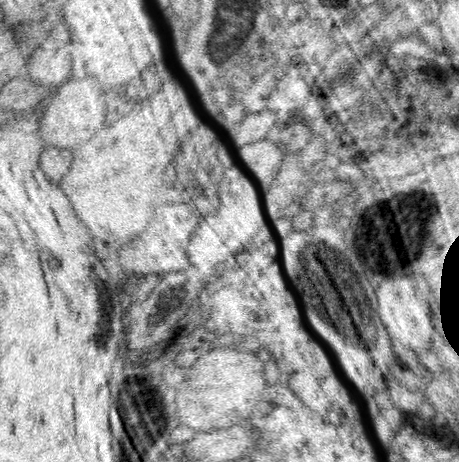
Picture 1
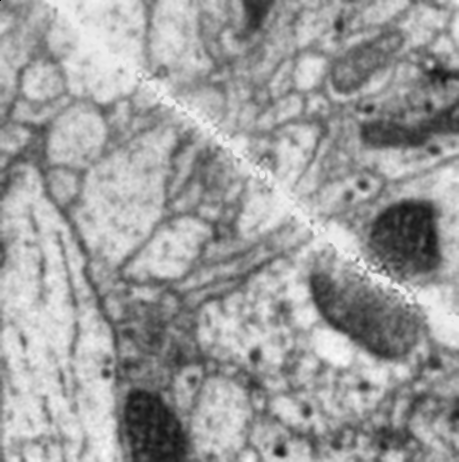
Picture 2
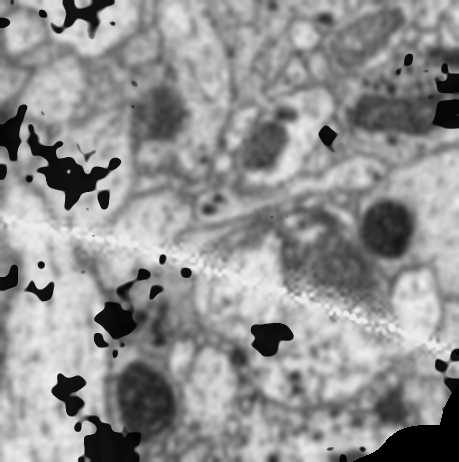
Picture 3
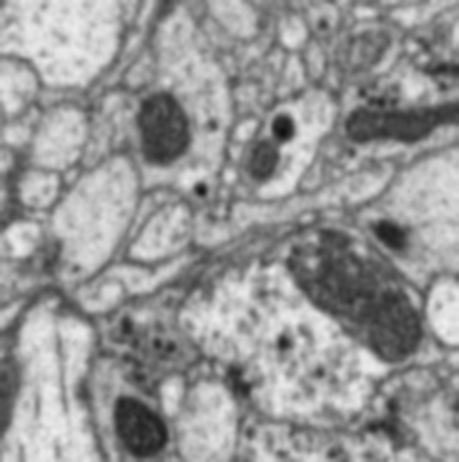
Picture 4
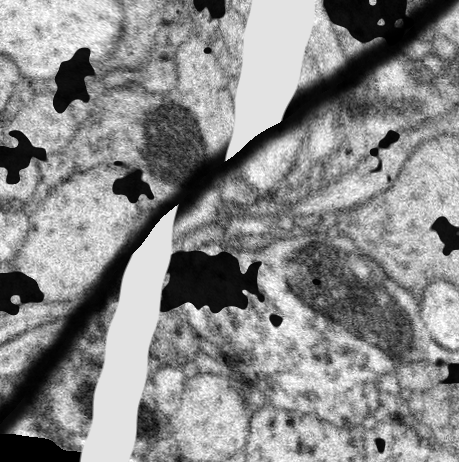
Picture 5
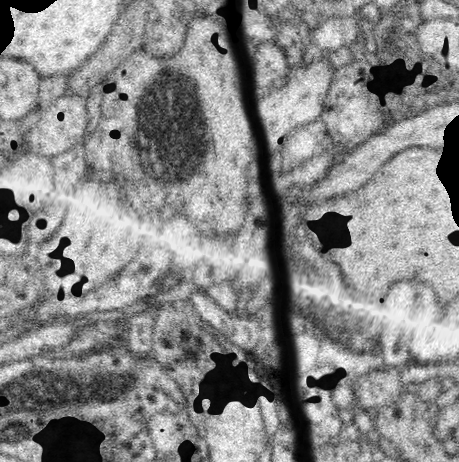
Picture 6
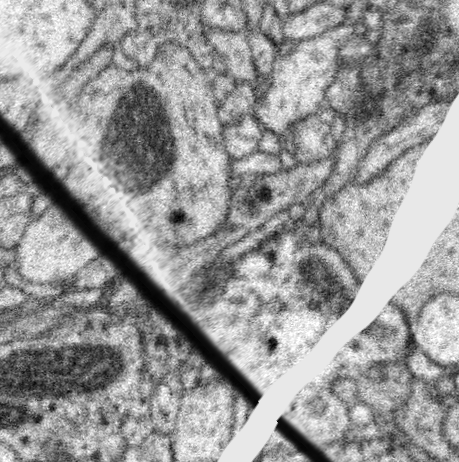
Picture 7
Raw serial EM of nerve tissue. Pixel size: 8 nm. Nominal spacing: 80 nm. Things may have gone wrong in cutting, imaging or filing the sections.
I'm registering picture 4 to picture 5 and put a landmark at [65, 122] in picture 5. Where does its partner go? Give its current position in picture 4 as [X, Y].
[78, 132]

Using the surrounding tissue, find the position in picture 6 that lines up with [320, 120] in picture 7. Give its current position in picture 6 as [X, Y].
[317, 127]

